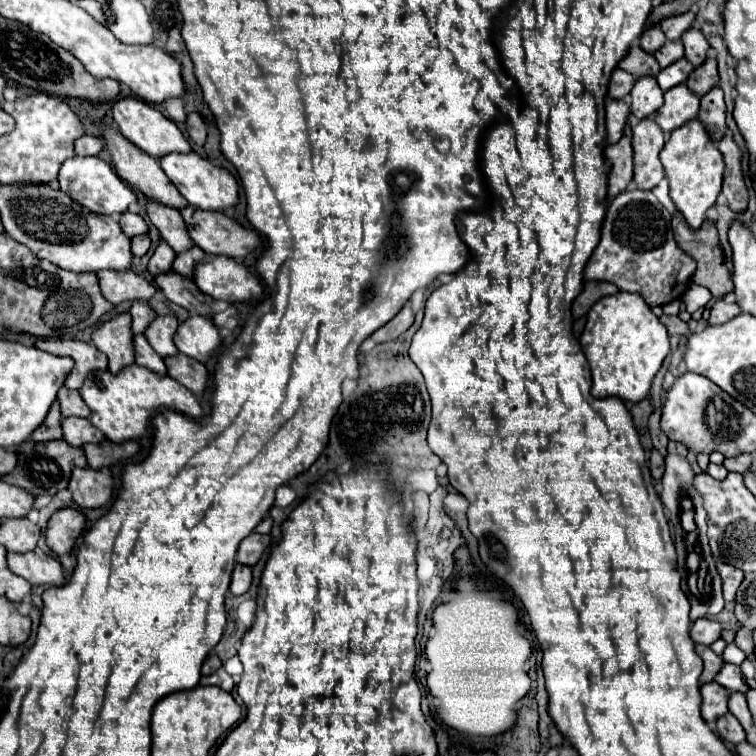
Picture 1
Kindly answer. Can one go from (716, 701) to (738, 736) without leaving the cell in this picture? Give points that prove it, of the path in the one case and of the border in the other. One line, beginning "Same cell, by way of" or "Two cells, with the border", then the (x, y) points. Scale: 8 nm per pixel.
Two cells, with the border (715, 728), (716, 721), (719, 718), (721, 718), (721, 716), (724, 716), (727, 712), (729, 712)

